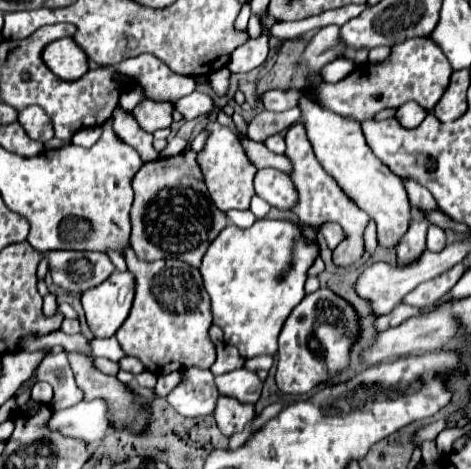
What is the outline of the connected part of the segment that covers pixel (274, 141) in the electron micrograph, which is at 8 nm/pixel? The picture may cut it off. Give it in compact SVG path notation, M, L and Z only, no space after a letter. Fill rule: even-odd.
M273 134L265 140L265 146L275 152L275 154L283 154L285 152L285 138L281 134Z

